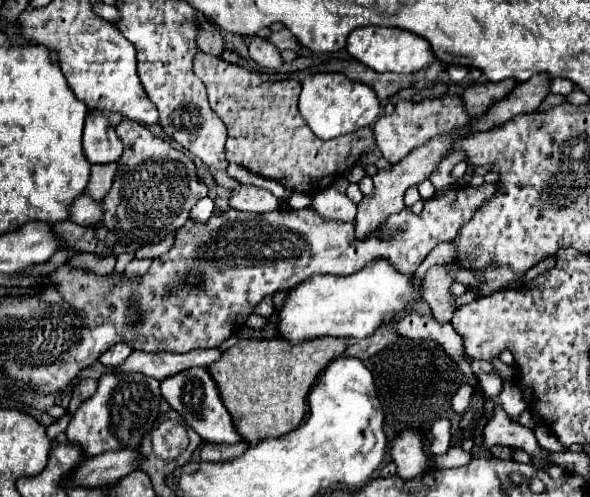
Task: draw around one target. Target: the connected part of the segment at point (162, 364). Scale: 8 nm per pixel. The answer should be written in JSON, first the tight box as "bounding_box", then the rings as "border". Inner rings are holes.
{"bounding_box":[116,347,222,381],"border":[[[212,347],[206,351],[188,351],[188,353],[142,353],[142,351],[132,351],[132,355],[120,365],[116,367],[116,371],[138,371],[144,375],[150,375],[158,381],[176,375],[188,367],[208,367],[210,363],[218,361],[218,357],[222,357],[222,349]]]}

